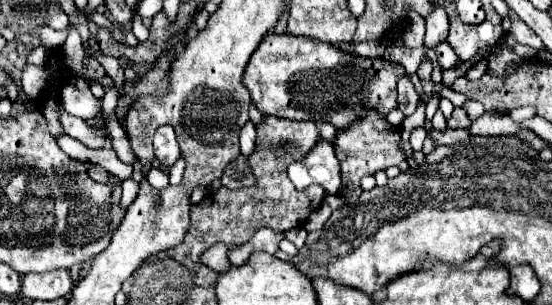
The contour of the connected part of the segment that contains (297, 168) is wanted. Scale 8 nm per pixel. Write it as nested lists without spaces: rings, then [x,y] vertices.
[[[320,137],[318,143],[304,155],[304,159],[288,165],[287,174],[300,189],[318,183],[326,189],[326,193],[336,195],[340,189],[340,163],[334,155],[334,145]]]

